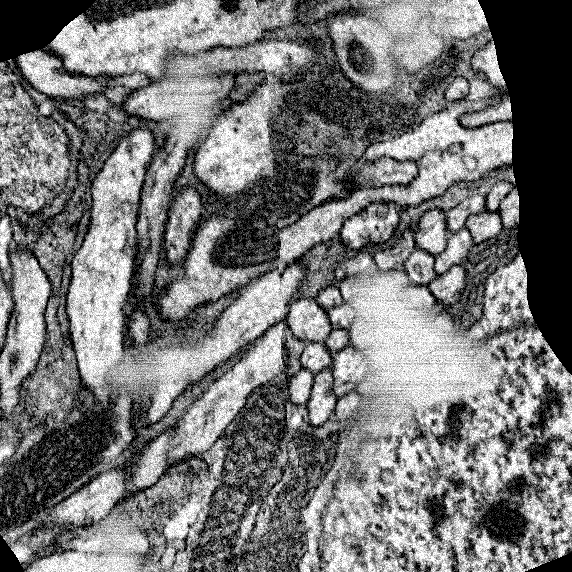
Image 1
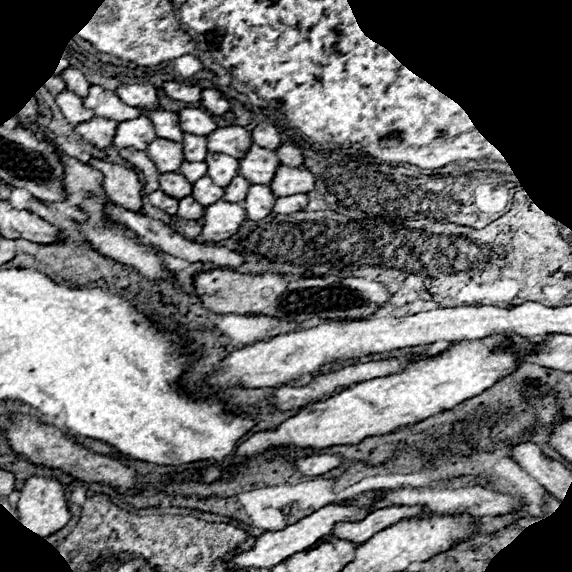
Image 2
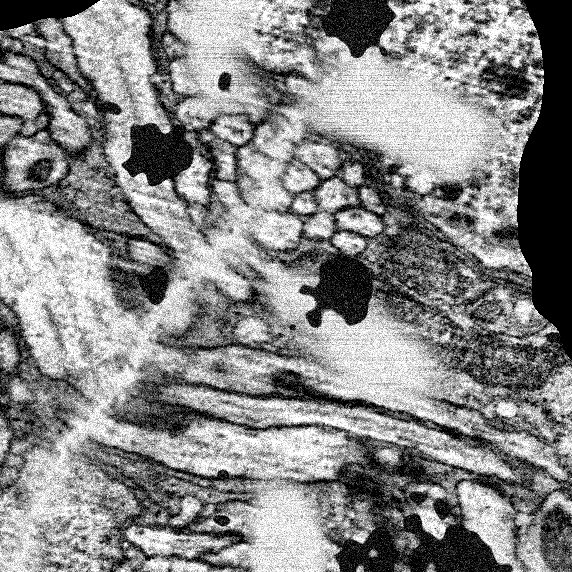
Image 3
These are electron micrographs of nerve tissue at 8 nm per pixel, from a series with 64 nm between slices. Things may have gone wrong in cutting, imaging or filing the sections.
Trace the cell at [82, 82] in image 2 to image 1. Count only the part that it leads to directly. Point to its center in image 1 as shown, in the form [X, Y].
[481, 226]

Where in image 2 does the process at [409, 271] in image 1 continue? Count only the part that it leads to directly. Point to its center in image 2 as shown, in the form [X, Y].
[141, 134]

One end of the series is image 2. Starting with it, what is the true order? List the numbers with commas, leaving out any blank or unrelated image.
2, 3, 1

